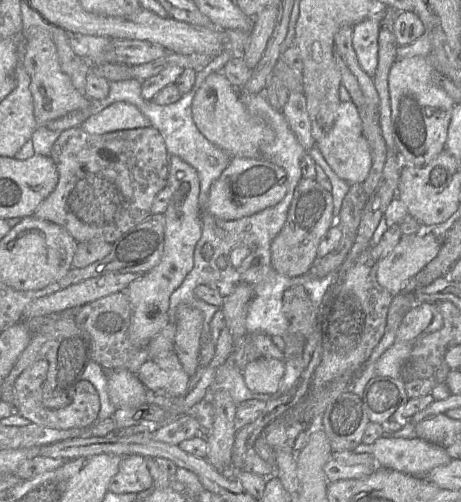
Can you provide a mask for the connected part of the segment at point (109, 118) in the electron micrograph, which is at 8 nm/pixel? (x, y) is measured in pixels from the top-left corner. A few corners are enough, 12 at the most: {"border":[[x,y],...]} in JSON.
{"border":[[115,102],[79,127],[105,134],[150,125],[136,106]]}

